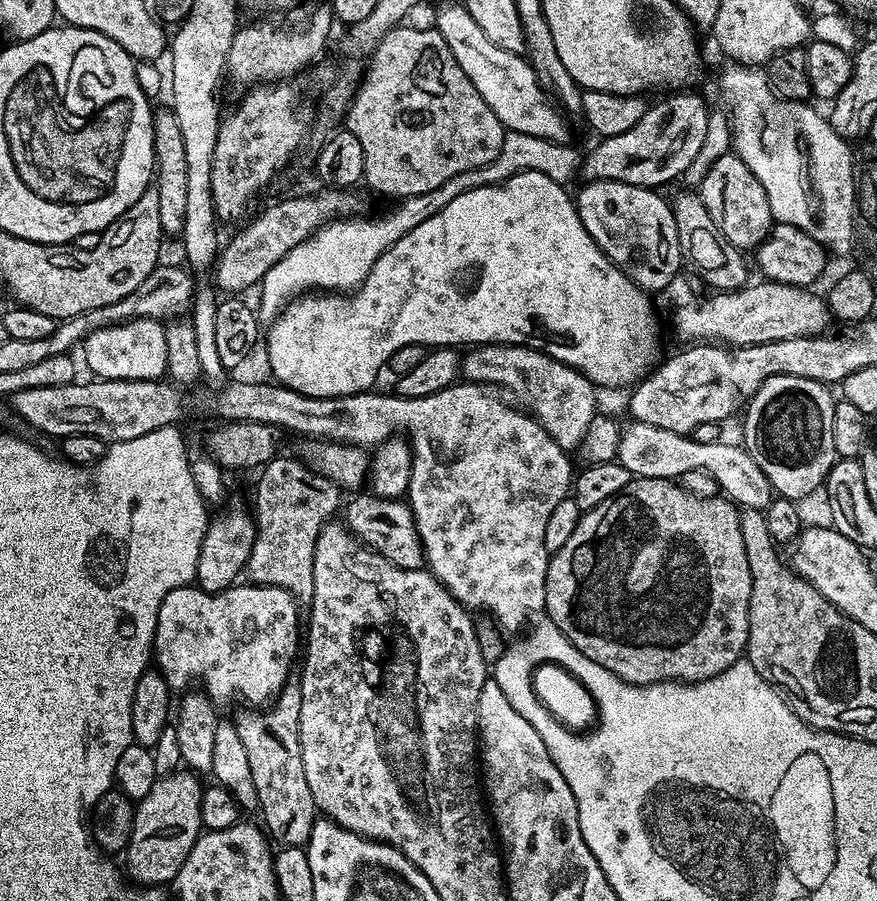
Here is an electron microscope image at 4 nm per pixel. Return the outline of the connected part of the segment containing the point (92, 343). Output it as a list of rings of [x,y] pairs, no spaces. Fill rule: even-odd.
[[[126,320],[123,324],[111,324],[94,330],[82,341],[84,360],[93,377],[102,380],[159,380],[168,371],[165,325],[159,320]]]

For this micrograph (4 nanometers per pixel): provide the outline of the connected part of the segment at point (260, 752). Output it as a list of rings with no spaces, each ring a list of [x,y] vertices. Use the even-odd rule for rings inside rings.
[[[289,682],[271,706],[263,710],[244,710],[248,712],[234,720],[238,738],[242,738],[250,761],[254,790],[258,790],[258,812],[259,815],[264,815],[263,827],[275,843],[277,840],[277,845],[285,848],[307,845],[310,830],[318,819],[318,809],[310,794],[310,786],[306,786],[306,770],[302,770],[301,710],[302,694],[299,683]]]

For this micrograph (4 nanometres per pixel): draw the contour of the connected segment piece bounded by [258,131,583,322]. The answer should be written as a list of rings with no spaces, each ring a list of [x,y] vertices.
[[[507,131],[503,138],[502,149],[494,162],[484,167],[456,174],[447,182],[442,182],[435,190],[410,196],[399,201],[396,212],[388,212],[384,220],[356,220],[357,218],[337,218],[330,224],[319,228],[310,238],[306,238],[282,262],[274,262],[258,285],[261,292],[258,312],[265,321],[271,322],[298,296],[313,290],[335,290],[348,294],[359,288],[360,283],[370,274],[374,262],[398,238],[402,238],[414,226],[426,222],[445,209],[450,202],[467,190],[478,189],[484,185],[501,184],[520,172],[541,172],[559,184],[567,185],[574,175],[578,176],[583,167],[583,155],[577,153],[573,145],[554,143],[553,140],[537,138],[530,134]]]

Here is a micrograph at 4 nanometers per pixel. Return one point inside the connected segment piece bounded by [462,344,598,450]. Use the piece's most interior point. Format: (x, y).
(562, 399)

